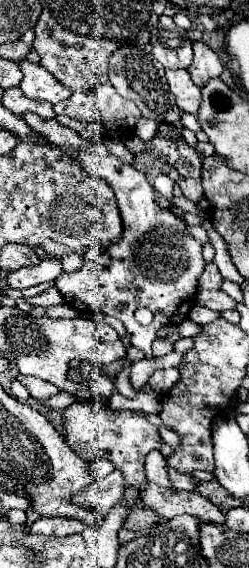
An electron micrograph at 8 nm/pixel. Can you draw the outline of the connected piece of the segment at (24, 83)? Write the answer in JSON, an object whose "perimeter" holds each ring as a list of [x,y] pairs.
{"perimeter":[[[29,60],[19,62],[21,72],[23,72],[23,80],[21,80],[21,90],[27,98],[37,98],[37,100],[47,100],[51,104],[63,102],[65,98],[71,96],[69,88],[65,88],[63,84],[59,84],[45,68],[41,68],[39,64],[33,64]]]}

